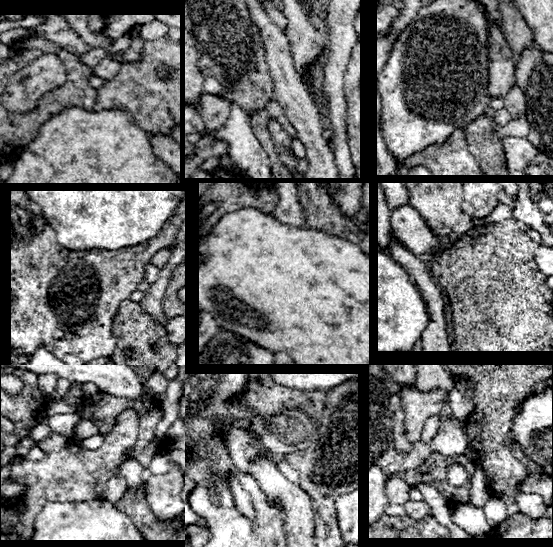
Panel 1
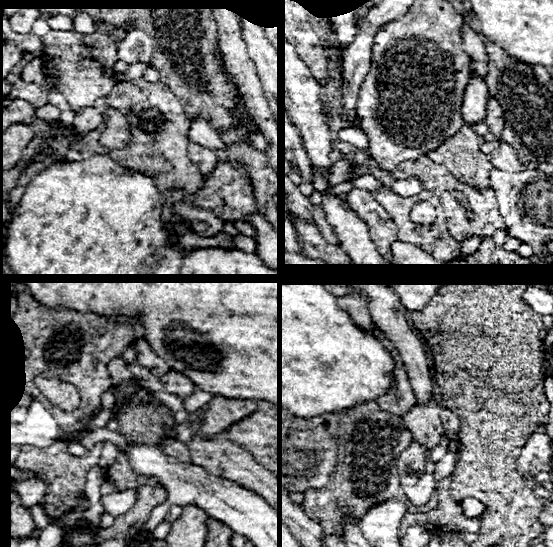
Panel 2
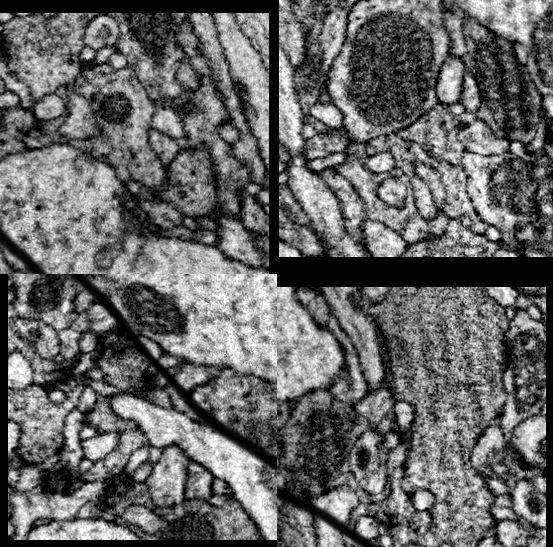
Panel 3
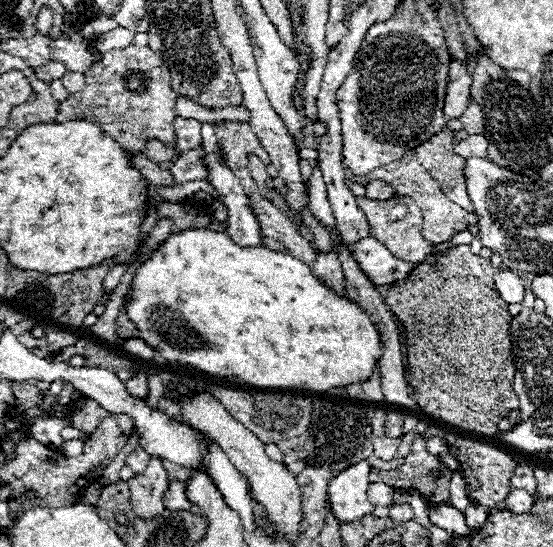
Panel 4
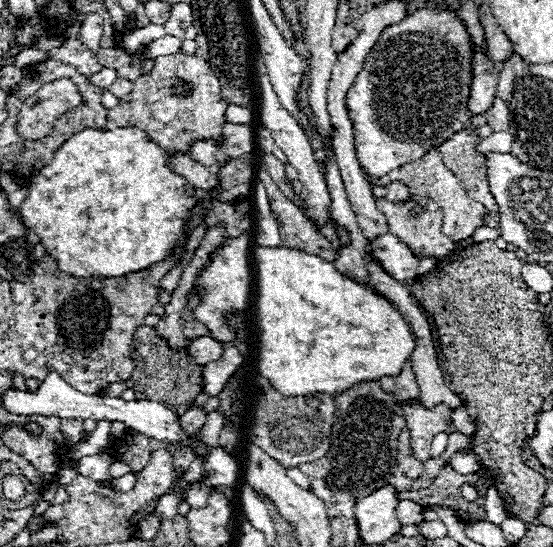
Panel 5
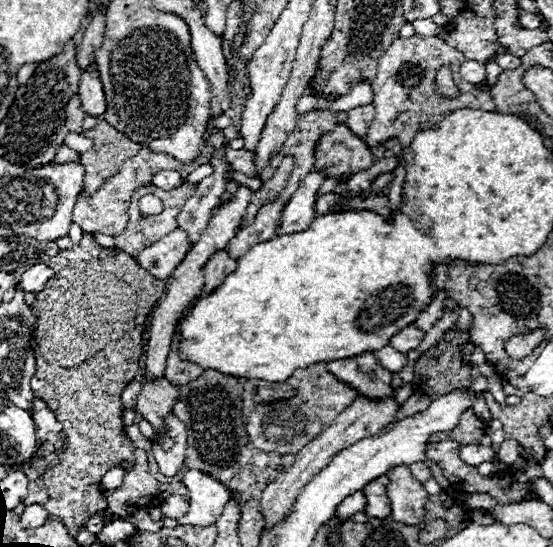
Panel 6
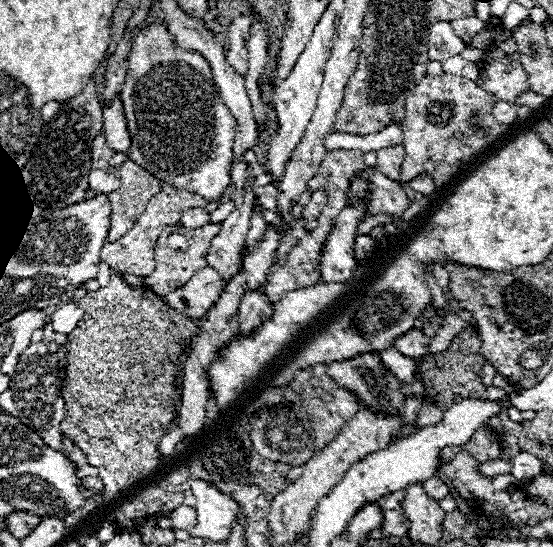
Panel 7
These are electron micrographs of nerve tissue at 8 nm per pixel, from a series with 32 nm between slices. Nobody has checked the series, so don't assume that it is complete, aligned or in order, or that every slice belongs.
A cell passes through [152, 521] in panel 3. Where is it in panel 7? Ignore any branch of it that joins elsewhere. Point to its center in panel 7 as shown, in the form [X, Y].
[455, 546]

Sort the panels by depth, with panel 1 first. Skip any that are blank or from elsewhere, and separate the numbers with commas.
1, 5, 4, 7, 6, 2, 3

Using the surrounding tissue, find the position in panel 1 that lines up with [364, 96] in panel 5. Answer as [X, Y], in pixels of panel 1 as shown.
[396, 75]

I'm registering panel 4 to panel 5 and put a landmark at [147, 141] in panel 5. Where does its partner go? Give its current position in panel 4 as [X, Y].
[100, 135]

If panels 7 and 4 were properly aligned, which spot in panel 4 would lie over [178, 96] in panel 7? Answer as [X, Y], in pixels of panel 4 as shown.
[395, 66]

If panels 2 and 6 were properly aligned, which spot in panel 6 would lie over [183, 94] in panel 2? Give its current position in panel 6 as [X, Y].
[375, 52]

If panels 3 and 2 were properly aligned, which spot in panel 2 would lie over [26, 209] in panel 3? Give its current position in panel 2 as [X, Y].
[67, 222]

